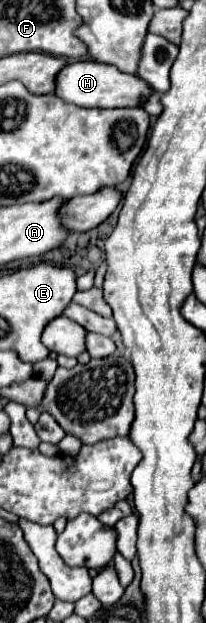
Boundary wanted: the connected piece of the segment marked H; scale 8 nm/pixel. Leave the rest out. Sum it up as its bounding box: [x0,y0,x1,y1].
[56,61,150,107]

